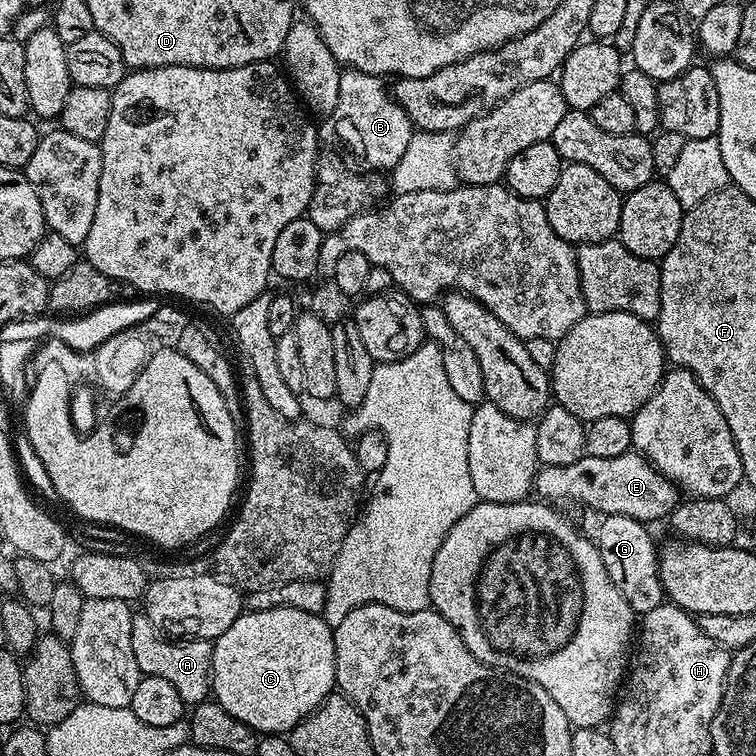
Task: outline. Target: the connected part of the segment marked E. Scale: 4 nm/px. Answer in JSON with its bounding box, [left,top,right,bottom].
[534,450,682,522]

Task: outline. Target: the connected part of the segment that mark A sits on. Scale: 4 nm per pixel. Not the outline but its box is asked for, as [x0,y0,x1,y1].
[130,614,213,706]

